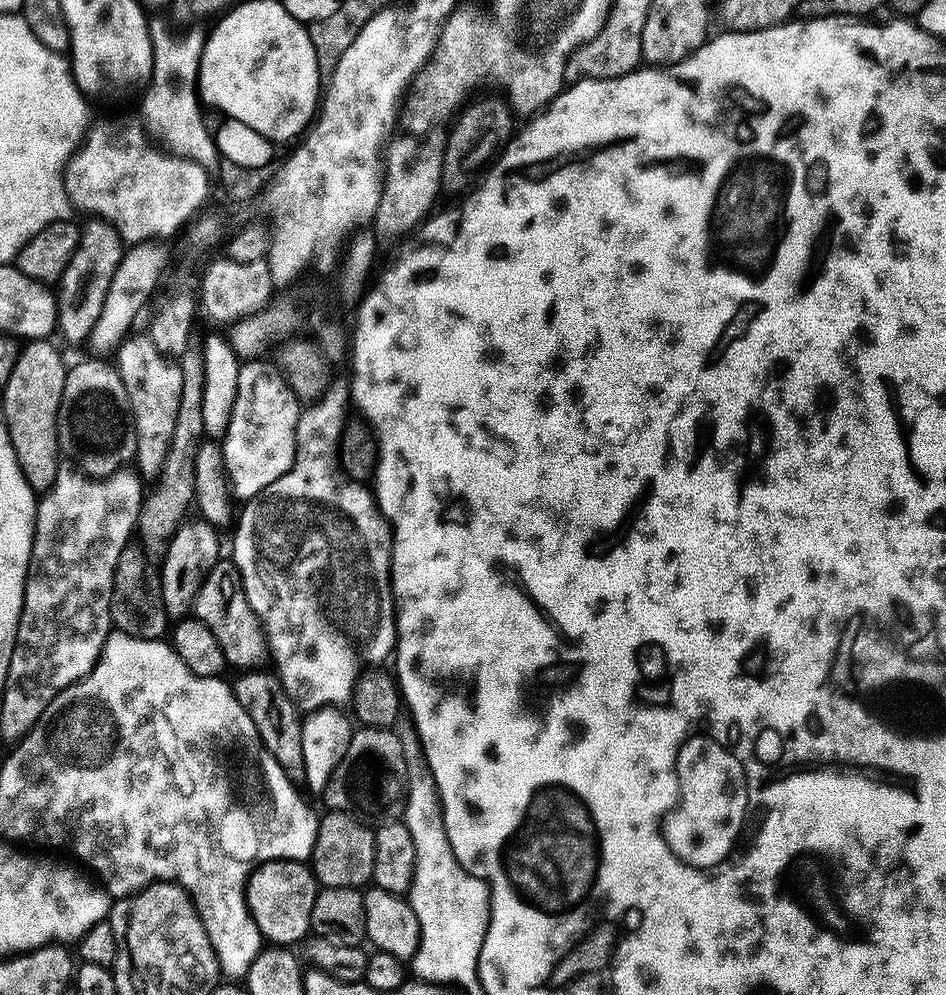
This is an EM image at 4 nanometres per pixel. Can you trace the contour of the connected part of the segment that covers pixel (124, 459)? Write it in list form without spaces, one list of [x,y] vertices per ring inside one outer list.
[[[104,358],[84,360],[67,369],[62,390],[62,402],[58,406],[58,442],[61,453],[73,460],[81,473],[90,478],[110,478],[136,459],[136,424],[132,421],[132,403],[126,394],[126,386],[120,373]]]

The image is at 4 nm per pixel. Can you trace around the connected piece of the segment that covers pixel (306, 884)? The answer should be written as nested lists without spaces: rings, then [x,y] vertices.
[[[268,860],[258,864],[248,878],[246,895],[261,937],[276,946],[296,946],[309,935],[318,881],[307,863],[299,860]]]

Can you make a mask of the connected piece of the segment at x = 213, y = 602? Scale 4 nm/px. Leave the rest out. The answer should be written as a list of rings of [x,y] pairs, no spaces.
[[[224,558],[211,568],[208,577],[202,582],[202,586],[196,595],[194,605],[195,619],[202,621],[218,638],[218,642],[224,651],[224,659],[236,670],[250,670],[260,666],[269,655],[268,638],[264,634],[264,625],[260,617],[250,606],[250,602],[244,593],[244,583],[240,581],[240,571],[231,559]]]

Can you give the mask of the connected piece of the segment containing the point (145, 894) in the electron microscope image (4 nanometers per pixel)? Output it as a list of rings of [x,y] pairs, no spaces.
[[[157,882],[148,885],[146,888],[140,889],[139,892],[132,893],[131,896],[121,896],[111,905],[110,911],[106,917],[110,922],[110,926],[114,930],[114,942],[116,943],[116,961],[128,962],[128,964],[114,964],[114,968],[122,968],[122,970],[114,970],[116,978],[128,978],[126,972],[130,972],[130,960],[128,956],[134,954],[156,954],[156,952],[164,952],[168,954],[172,952],[189,951],[193,949],[193,945],[197,944],[205,950],[211,949],[212,943],[208,937],[208,932],[204,929],[204,921],[199,912],[196,911],[196,904],[192,901],[188,891],[182,885],[175,882]]]

